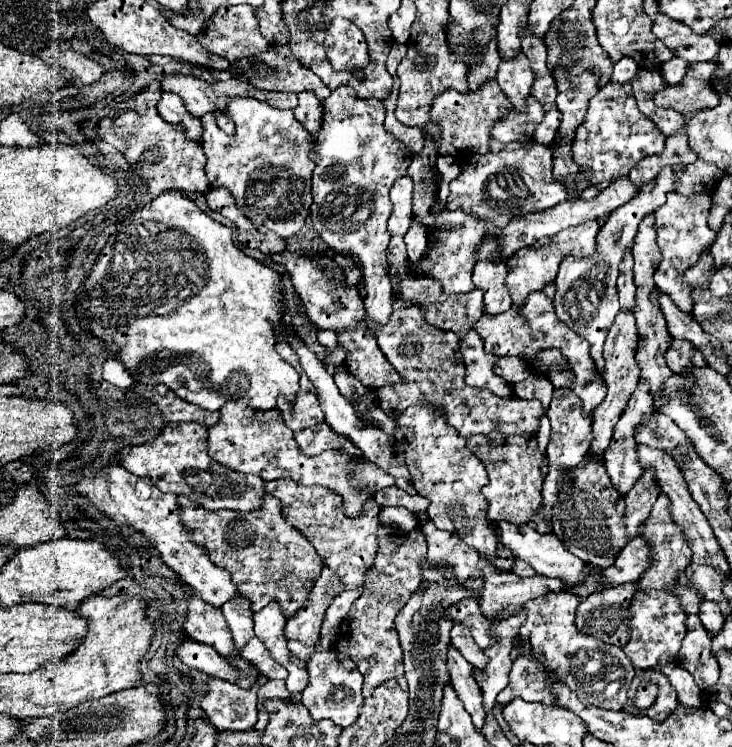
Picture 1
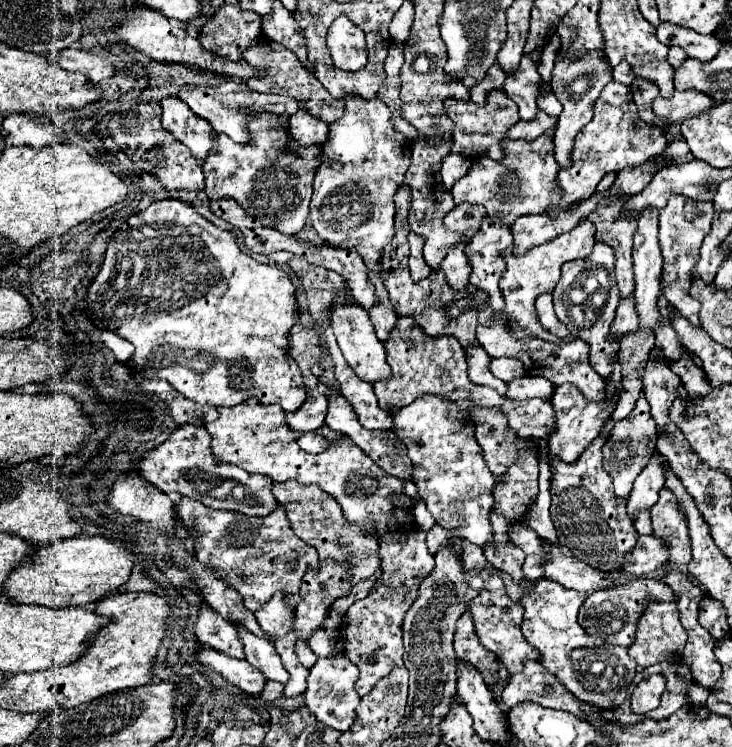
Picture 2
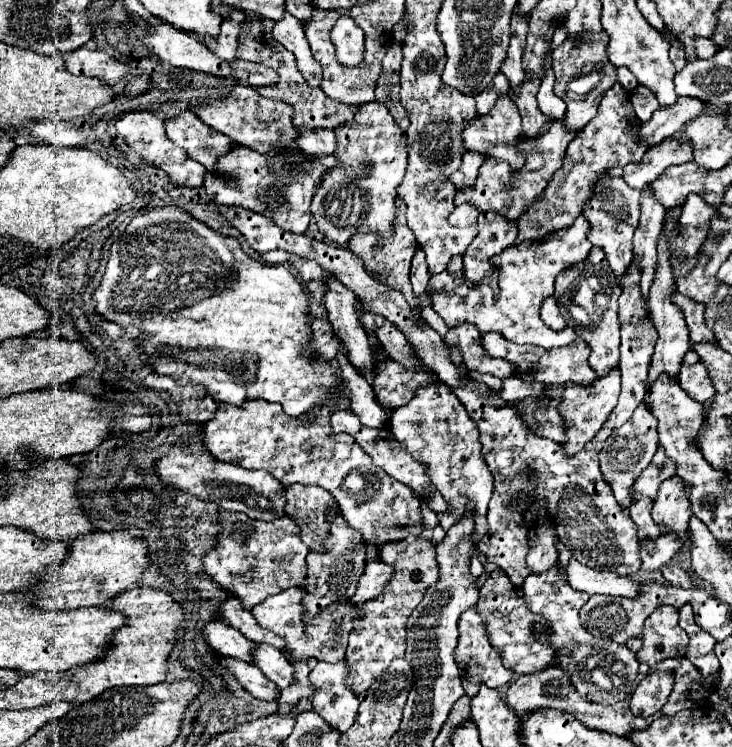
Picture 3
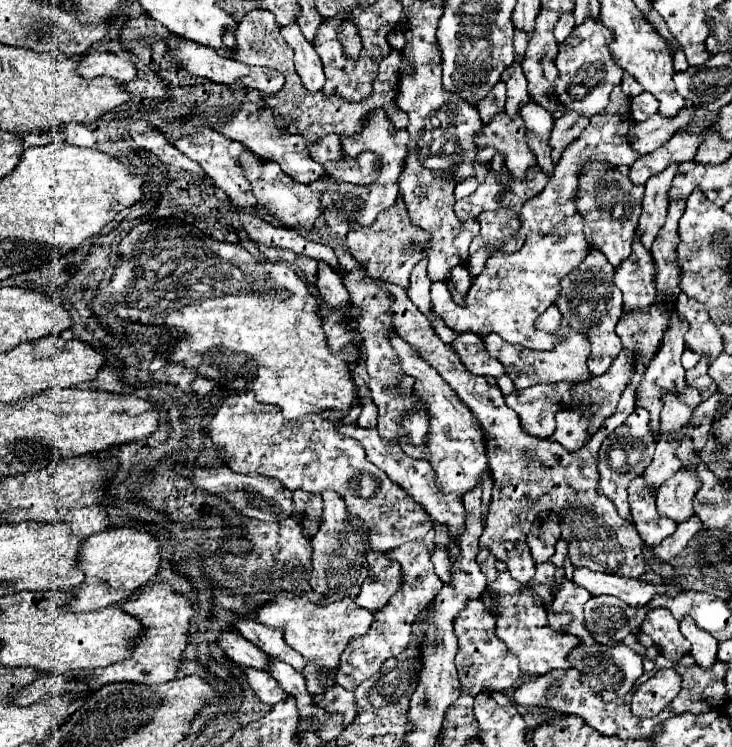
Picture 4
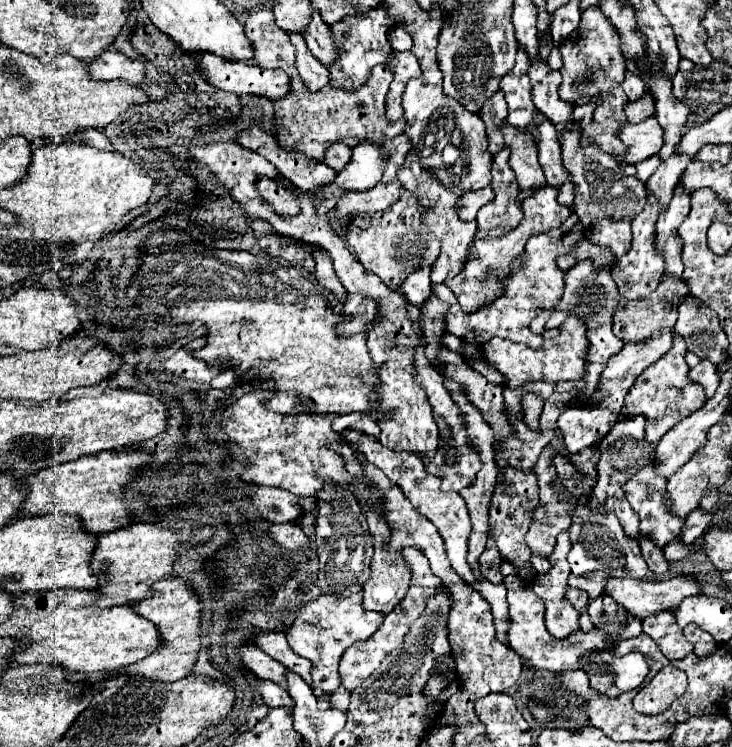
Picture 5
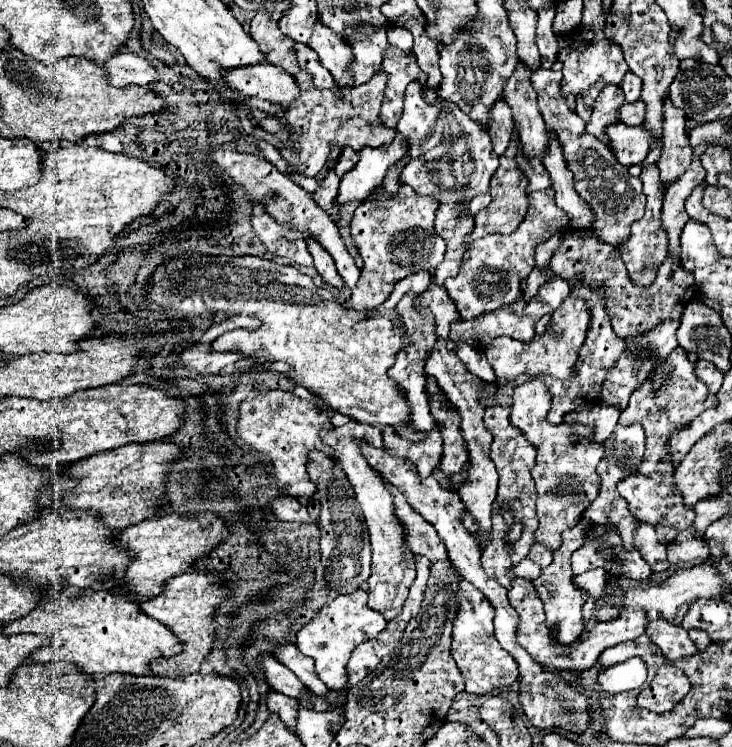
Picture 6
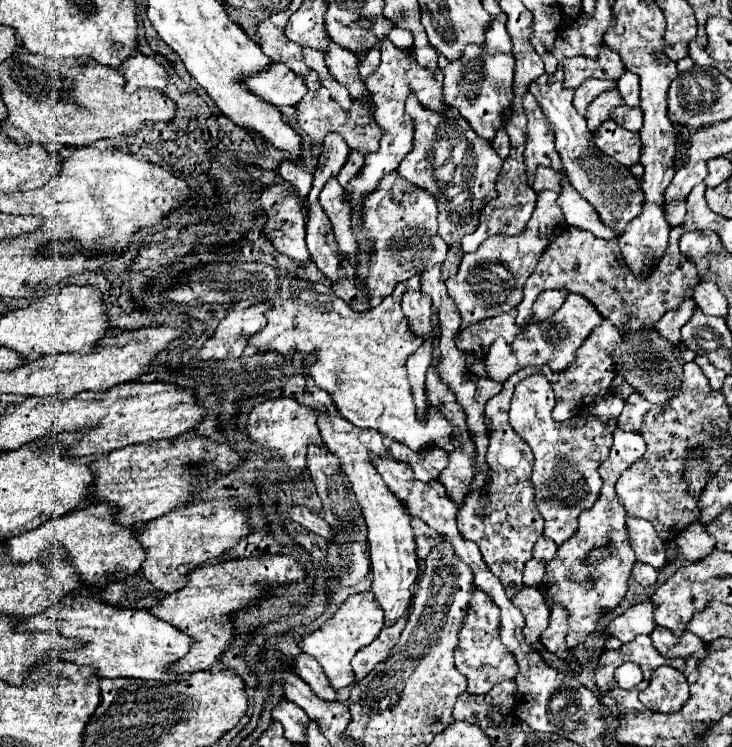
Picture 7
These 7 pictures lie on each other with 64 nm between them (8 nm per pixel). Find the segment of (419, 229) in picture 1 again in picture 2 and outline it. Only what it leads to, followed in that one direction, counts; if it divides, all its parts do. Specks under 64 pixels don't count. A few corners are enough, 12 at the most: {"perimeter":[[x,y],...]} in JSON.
{"perimeter":[[408,234],[409,270],[413,281],[427,278],[432,269],[423,257],[424,238]]}

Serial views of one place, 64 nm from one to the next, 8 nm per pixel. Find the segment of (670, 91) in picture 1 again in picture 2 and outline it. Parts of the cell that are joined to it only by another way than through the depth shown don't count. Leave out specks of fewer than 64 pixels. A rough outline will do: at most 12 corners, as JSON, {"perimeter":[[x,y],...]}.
{"perimeter":[[674,92],[658,96],[652,110],[676,124],[714,106],[708,94]]}

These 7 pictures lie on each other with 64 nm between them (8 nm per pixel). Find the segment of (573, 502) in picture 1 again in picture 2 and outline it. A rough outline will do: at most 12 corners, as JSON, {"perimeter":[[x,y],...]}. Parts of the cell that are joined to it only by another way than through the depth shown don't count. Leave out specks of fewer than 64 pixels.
{"perimeter":[[598,436],[574,464],[550,458],[560,544],[602,572],[638,532],[612,492]]}

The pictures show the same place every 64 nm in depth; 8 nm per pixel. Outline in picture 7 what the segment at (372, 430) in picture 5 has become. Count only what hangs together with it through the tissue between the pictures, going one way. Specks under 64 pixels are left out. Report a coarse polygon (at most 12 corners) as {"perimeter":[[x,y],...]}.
{"perimeter":[[320,418],[366,518],[372,594],[386,626],[408,612],[418,560],[410,516],[370,462],[382,436]]}

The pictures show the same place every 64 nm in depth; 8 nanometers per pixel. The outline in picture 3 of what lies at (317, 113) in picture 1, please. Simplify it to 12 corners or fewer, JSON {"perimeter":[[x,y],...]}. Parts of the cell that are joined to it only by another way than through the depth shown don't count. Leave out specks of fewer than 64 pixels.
{"perimeter":[[296,128],[296,144],[312,156],[332,154],[336,136],[328,128]]}

